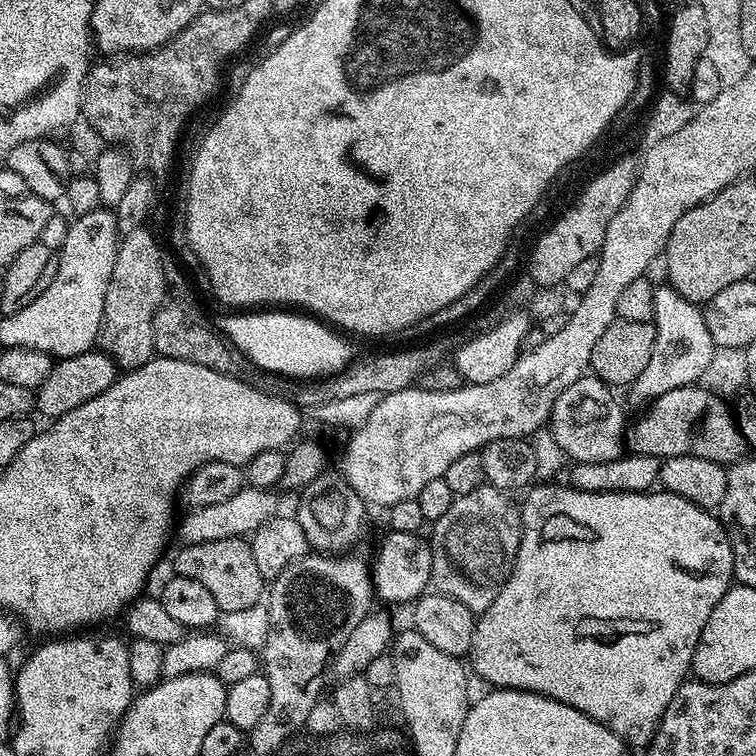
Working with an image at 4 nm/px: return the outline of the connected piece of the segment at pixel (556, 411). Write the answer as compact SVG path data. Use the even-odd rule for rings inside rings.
M585 374L558 394L558 402L554 402L548 415L547 427L552 428L552 436L548 430L541 430L532 440L541 477L555 477L552 475L559 470L564 452L572 462L614 462L614 458L625 455L626 420L624 424L624 412L612 392L615 391L597 376ZM560 448L564 448L564 452Z

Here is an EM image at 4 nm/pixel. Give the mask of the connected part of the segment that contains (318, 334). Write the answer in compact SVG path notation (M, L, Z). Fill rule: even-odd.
M292 310L225 312L212 324L248 360L268 372L292 379L317 379L340 372L357 359L360 350L351 337L344 337L317 317Z

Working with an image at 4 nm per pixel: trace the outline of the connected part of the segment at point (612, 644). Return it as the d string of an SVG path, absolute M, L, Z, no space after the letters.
M564 482L540 483L529 487L524 504L522 500L522 531L512 573L502 586L498 598L490 602L486 611L479 613L470 653L471 671L475 675L477 672L492 688L537 692L558 702L566 702L566 706L574 706L574 710L582 710L582 714L606 726L625 745L633 749L647 749L662 722L662 714L666 714L666 706L670 706L670 698L674 698L676 691L689 679L698 638L702 638L702 630L710 614L714 614L714 606L718 606L729 588L733 587L734 554L728 532L719 515L707 508L694 506L694 502L673 492L583 492Z

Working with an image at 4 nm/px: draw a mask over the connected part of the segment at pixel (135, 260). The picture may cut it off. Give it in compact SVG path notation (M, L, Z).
M148 226L123 233L119 241L114 274L110 274L110 286L106 286L104 321L100 327L98 344L121 369L143 369L145 362L157 355L154 346L154 314L166 300L164 256Z

